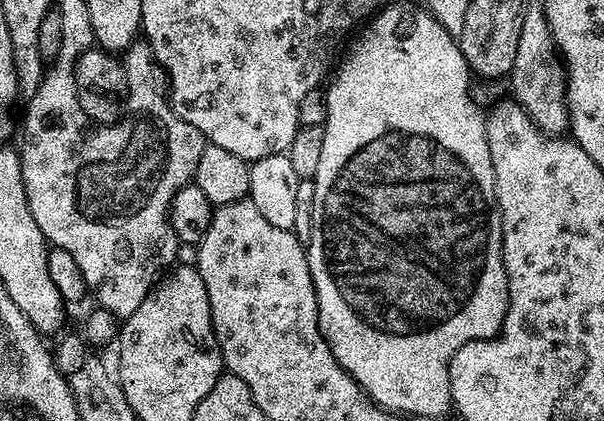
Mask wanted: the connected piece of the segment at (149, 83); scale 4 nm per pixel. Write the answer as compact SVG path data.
M146 43L131 45L122 63L126 82L124 113L115 123L88 124L78 104L74 76L68 76L56 64L43 73L42 83L25 103L26 119L20 122L22 179L28 208L36 224L40 224L47 243L64 248L64 252L69 252L72 260L80 264L94 302L118 320L132 316L132 312L144 304L144 296L148 296L163 271L175 261L180 243L170 223L170 205L180 188L193 183L200 152L208 145L200 131L175 114L169 103L166 73L154 61L154 54Z

